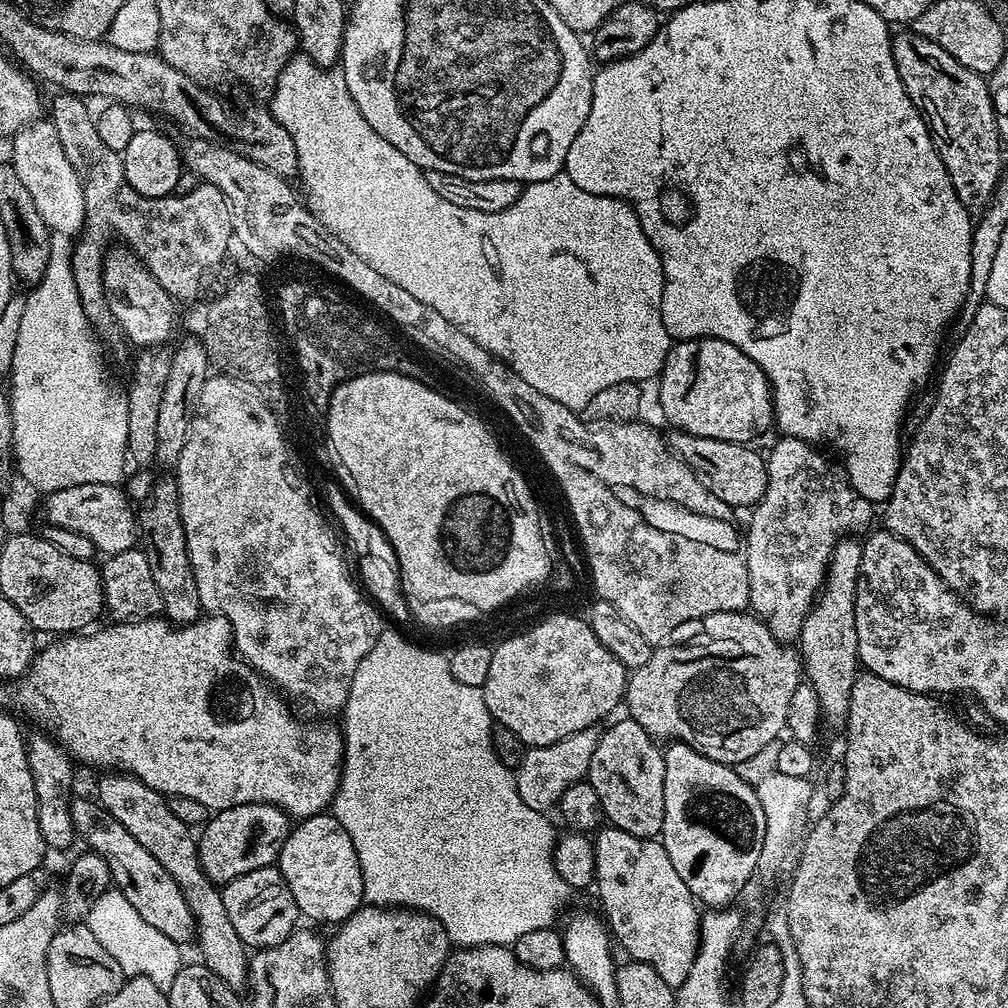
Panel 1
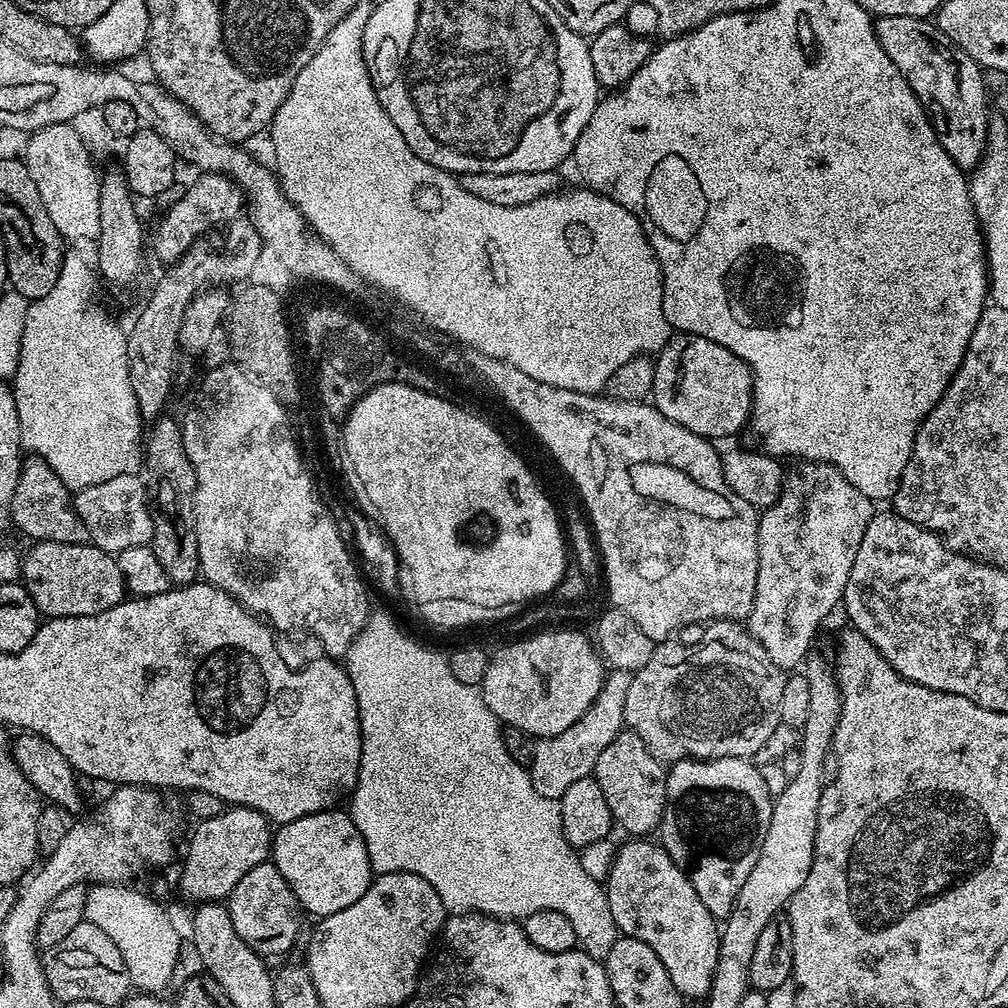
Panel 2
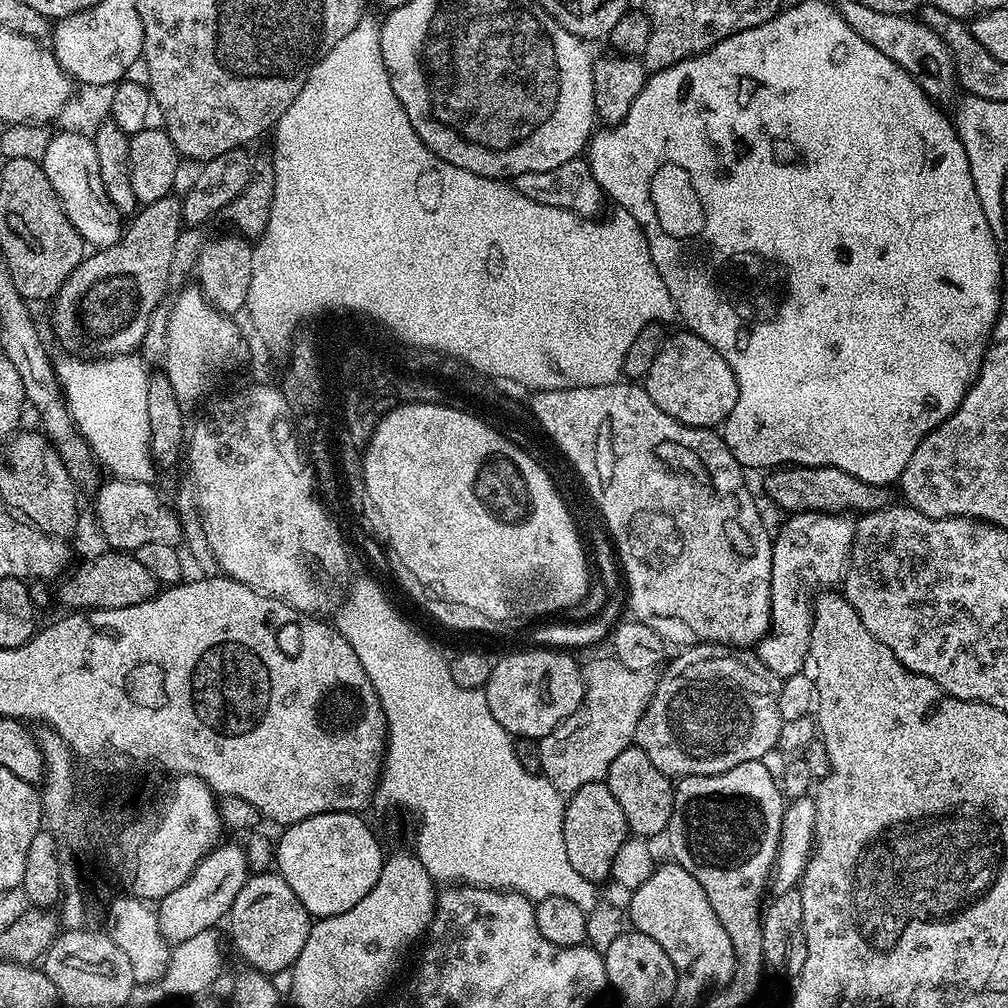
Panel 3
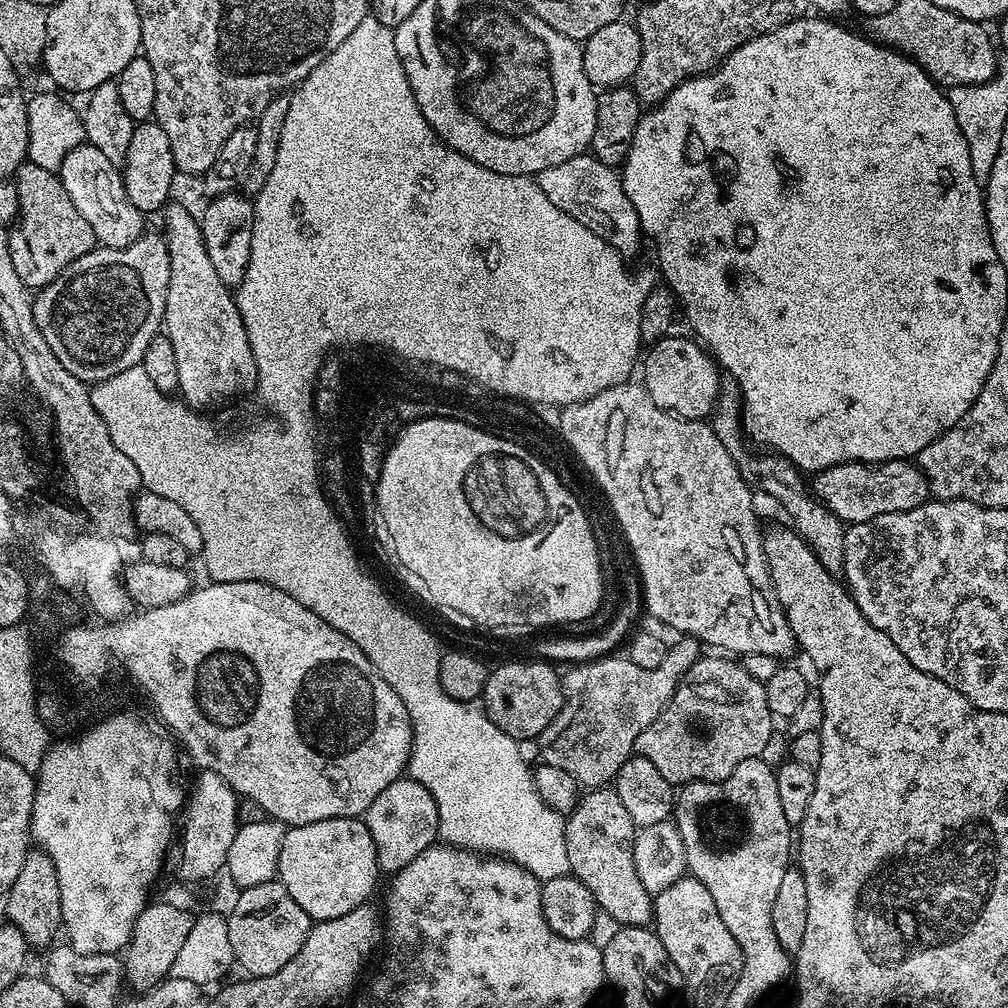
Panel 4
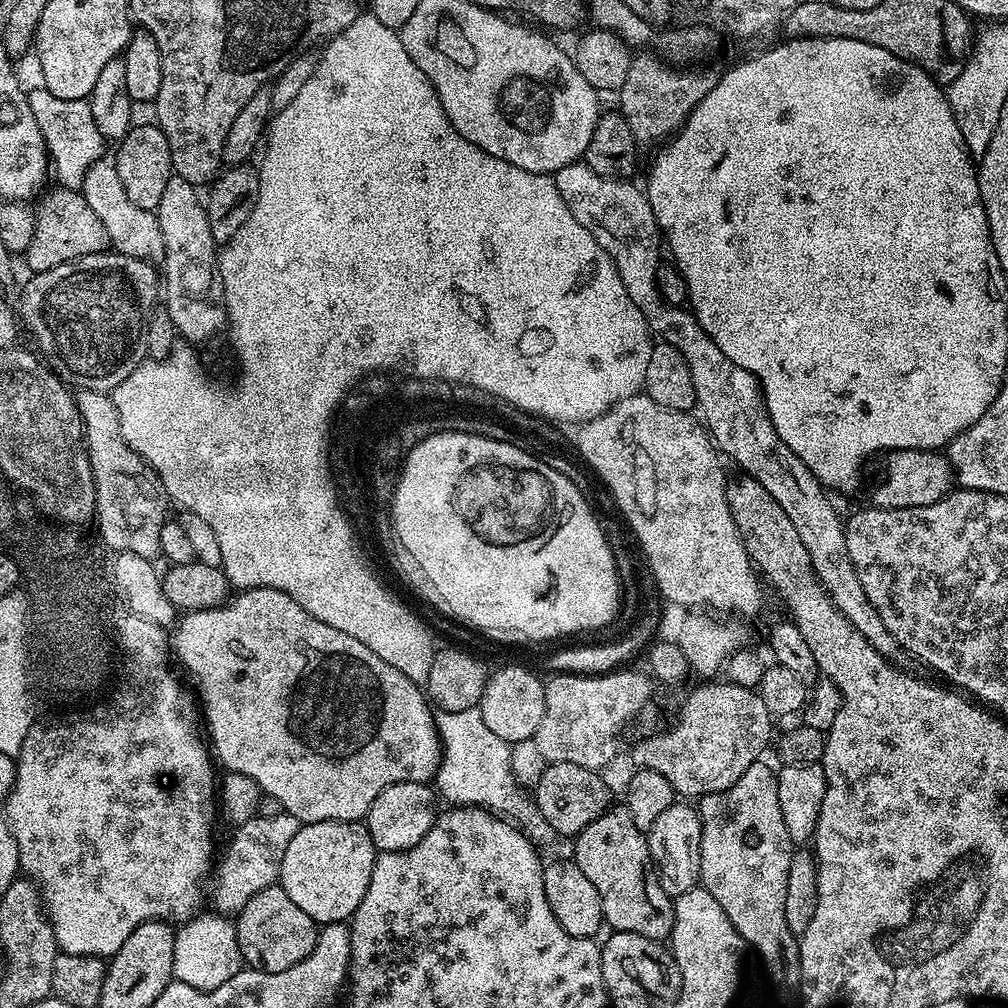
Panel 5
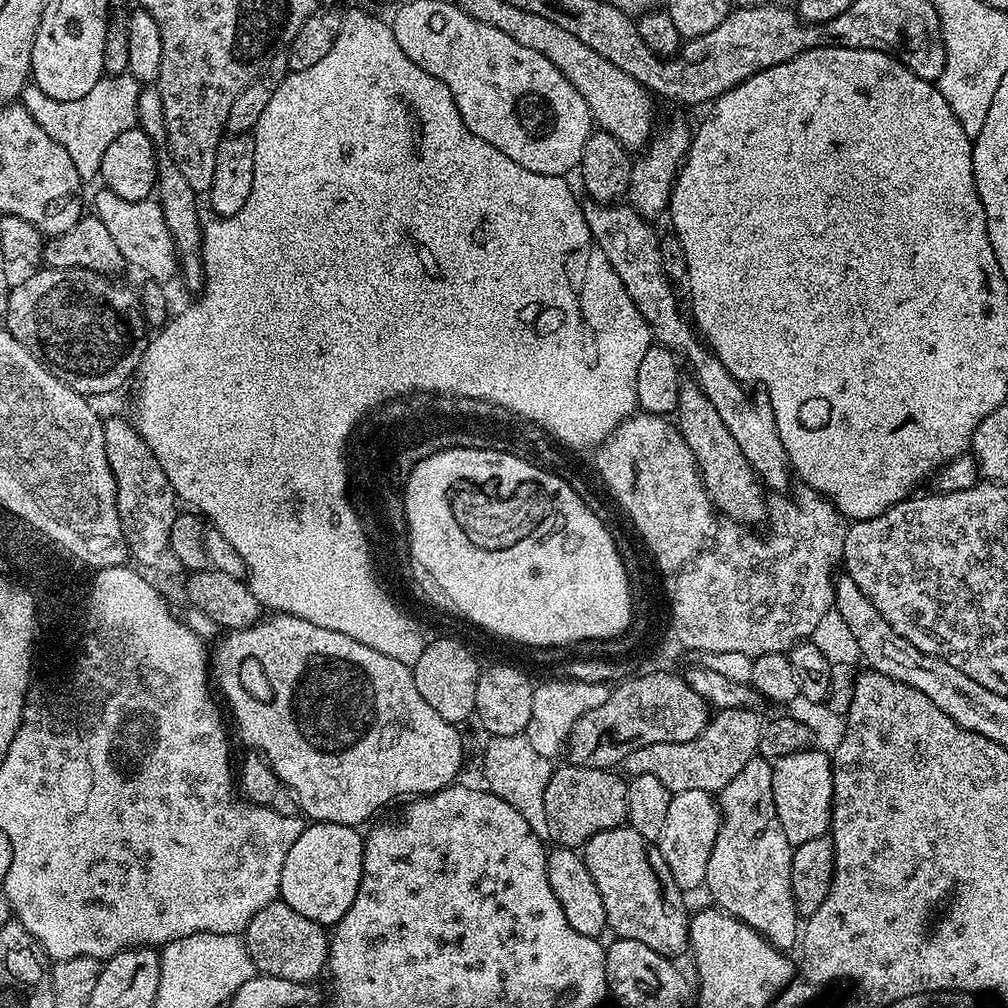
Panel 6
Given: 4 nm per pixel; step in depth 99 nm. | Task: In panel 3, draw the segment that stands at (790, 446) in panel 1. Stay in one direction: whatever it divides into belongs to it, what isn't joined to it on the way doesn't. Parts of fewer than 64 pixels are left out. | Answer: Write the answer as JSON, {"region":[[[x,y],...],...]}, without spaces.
{"region":[[[793,511],[791,515],[789,515],[788,521],[785,522],[784,525],[781,526],[780,529],[775,529],[774,535],[772,536],[772,569],[770,570],[770,590],[772,591],[772,599],[773,601],[780,602],[780,600],[792,600],[792,628],[779,628],[779,626],[773,627],[769,630],[768,633],[763,636],[759,642],[754,646],[754,651],[756,656],[760,660],[760,664],[762,666],[766,666],[766,670],[770,670],[777,676],[783,678],[785,676],[793,676],[794,674],[798,674],[799,672],[804,672],[806,666],[804,666],[806,661],[809,659],[808,655],[808,647],[810,646],[810,630],[812,629],[812,604],[810,603],[810,596],[808,600],[808,591],[811,588],[819,589],[821,586],[836,586],[841,583],[844,579],[844,573],[848,567],[848,557],[852,554],[852,539],[854,538],[854,534],[856,533],[855,523],[849,517],[844,514],[837,514],[834,512],[795,512]]]}

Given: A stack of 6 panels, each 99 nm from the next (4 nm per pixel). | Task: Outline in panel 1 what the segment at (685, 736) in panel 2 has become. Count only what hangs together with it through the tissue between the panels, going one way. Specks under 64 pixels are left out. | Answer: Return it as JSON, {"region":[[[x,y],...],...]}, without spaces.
{"region":[[[758,619],[752,624],[752,630],[762,632],[760,636],[768,636],[768,650],[762,652],[759,659],[735,660],[732,663],[698,660],[700,652],[695,652],[691,646],[683,648],[680,644],[668,642],[657,647],[650,660],[627,677],[627,715],[657,742],[689,744],[695,752],[719,764],[744,766],[762,746],[781,735],[779,732],[787,720],[789,723],[794,708],[794,690],[802,682],[802,660],[797,649],[777,640],[776,635]]]}

